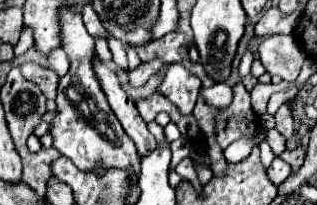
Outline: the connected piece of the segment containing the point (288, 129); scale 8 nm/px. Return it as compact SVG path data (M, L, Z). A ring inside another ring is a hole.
M280 107L274 117L276 117L276 129L284 135L286 141L290 141L292 135L294 135L294 121L292 121L290 109L288 107Z

